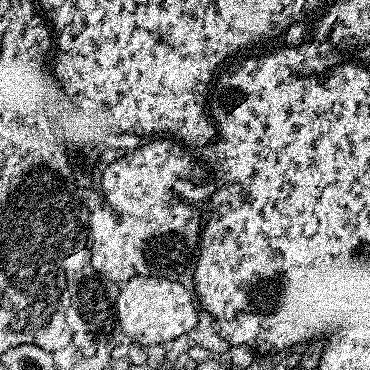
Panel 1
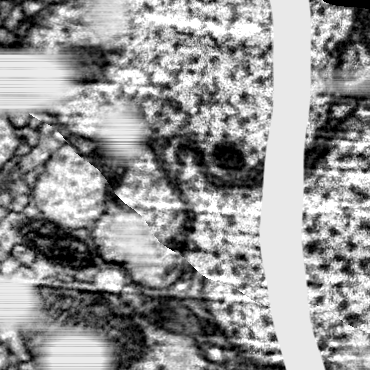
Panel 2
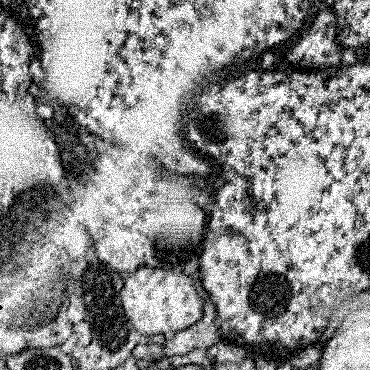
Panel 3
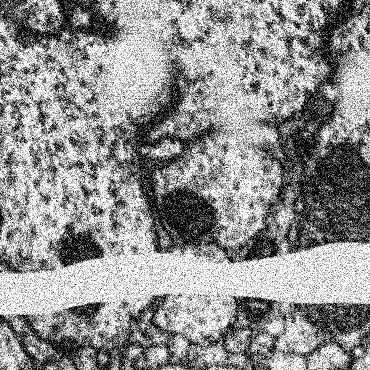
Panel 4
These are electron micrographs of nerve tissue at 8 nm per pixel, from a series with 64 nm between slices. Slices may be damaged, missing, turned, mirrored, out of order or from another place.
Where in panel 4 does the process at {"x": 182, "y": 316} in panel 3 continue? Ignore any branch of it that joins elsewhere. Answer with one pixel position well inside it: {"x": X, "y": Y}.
{"x": 200, "y": 309}

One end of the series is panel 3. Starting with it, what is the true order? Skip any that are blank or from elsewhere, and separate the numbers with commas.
3, 2, 1, 4

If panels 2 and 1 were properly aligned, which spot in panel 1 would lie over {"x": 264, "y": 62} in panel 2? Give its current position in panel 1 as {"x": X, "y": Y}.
{"x": 306, "y": 114}

